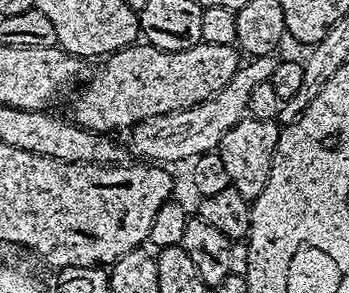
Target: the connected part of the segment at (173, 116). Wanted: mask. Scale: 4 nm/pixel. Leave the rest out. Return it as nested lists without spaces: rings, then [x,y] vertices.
[[[254,56],[247,62],[241,63],[236,73],[210,98],[198,102],[189,108],[177,112],[168,112],[164,116],[146,118],[142,122],[132,125],[127,129],[128,144],[126,148],[133,157],[143,158],[148,162],[168,162],[164,160],[185,160],[211,152],[219,145],[226,130],[235,126],[239,120],[245,119],[250,90],[263,80],[272,79],[272,56]]]

